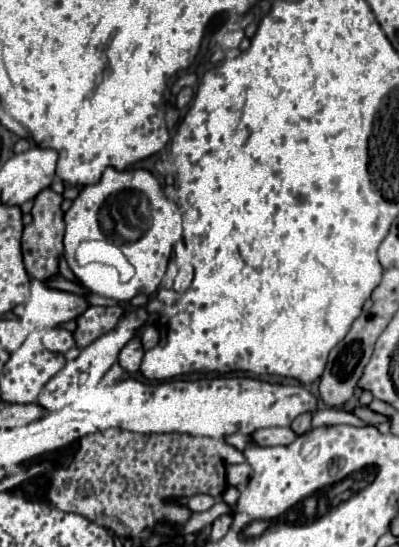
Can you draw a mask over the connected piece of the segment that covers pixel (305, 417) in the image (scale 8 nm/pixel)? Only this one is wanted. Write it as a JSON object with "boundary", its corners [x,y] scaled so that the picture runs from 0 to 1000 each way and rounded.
{"boundary":[[[757,757],[757,761],[747,761],[737,771],[732,771],[732,786],[737,786],[737,793],[747,793],[747,797],[757,797],[757,793],[767,793],[772,786],[777,786],[777,757]]]}

